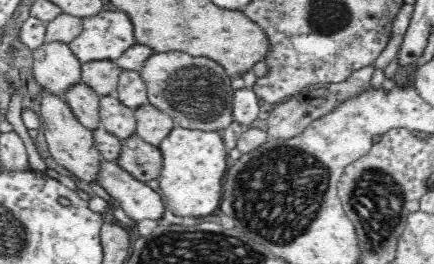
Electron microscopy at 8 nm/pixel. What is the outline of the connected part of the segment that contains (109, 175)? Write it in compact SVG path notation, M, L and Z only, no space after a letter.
M99 159L99 171L95 178L132 220L162 219L166 206L161 197L151 187L133 178L119 164Z

